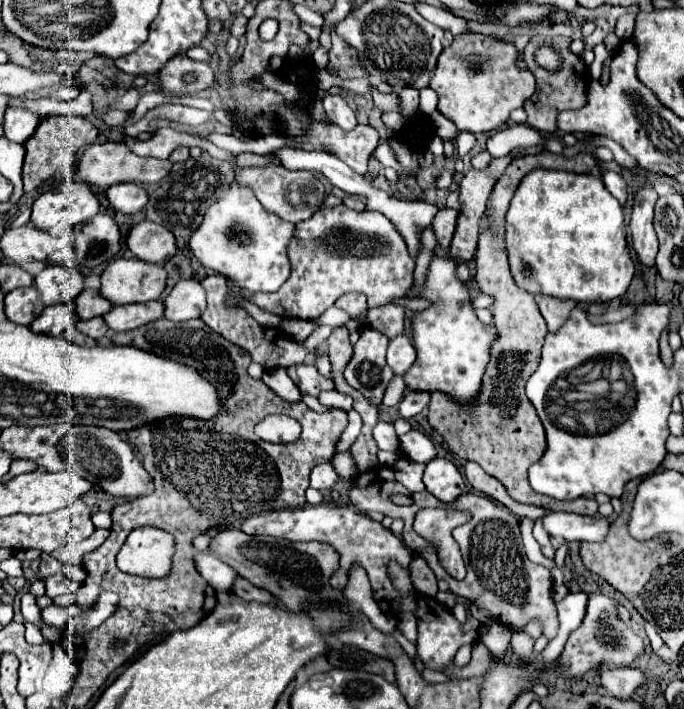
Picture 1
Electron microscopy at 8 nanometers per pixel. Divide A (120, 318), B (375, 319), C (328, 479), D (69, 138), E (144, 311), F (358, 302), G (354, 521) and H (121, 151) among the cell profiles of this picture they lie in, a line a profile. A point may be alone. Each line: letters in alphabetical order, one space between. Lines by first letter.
A E
B
C
D
F
G
H

